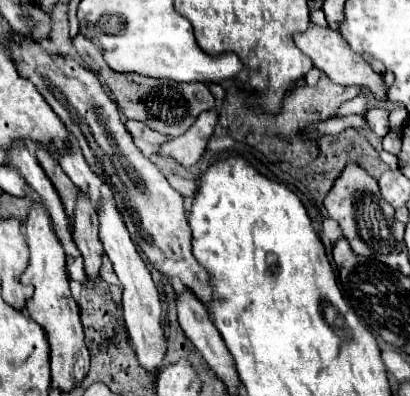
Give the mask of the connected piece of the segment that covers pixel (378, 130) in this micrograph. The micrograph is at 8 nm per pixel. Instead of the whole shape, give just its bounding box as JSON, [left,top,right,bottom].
[366,109,390,137]

